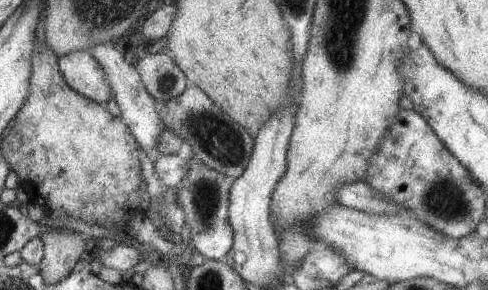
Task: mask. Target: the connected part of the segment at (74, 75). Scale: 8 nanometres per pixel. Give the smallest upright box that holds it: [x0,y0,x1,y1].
[58,51,112,104]

